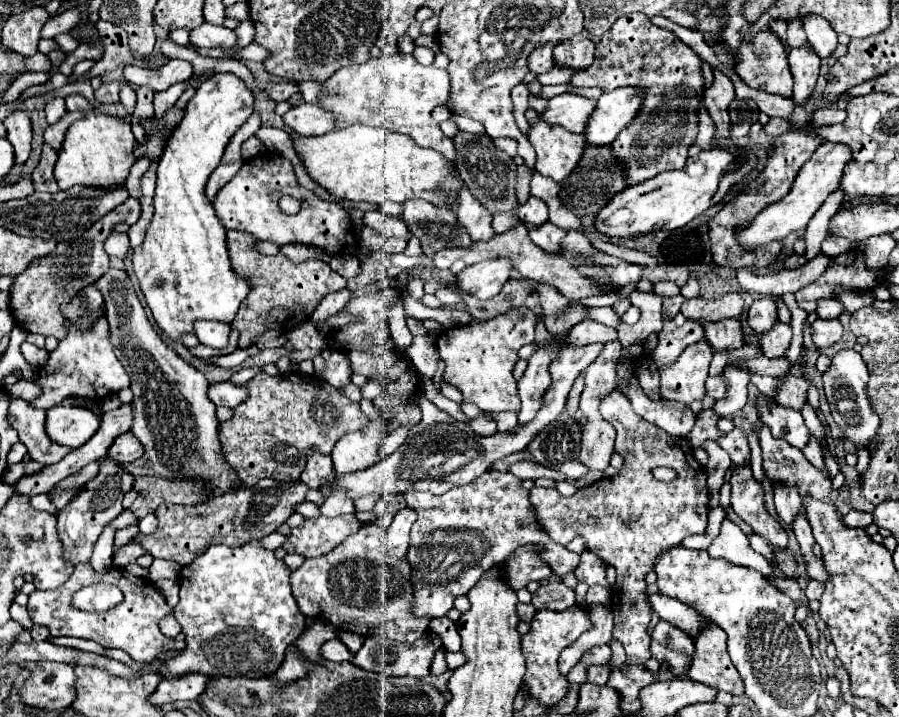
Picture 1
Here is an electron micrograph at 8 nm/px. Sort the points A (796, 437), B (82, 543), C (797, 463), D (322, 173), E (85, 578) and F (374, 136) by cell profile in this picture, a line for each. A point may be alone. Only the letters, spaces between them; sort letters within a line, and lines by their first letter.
A
B
C
D F
E

